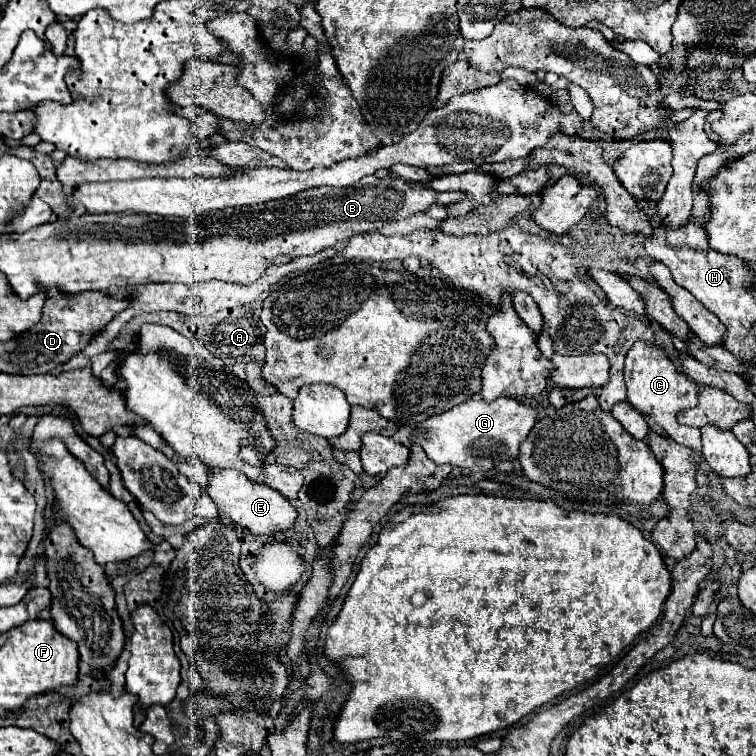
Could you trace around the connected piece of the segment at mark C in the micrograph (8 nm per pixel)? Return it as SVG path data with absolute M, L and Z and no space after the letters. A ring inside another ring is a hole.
M636 341L628 355L626 355L626 367L624 367L624 379L626 379L626 387L628 387L628 403L632 403L638 411L648 413L676 443L686 445L686 447L694 447L696 457L694 463L700 465L700 429L694 427L686 427L680 425L676 421L676 415L684 409L692 409L694 407L694 399L698 397L698 385L688 379L674 363L672 359L666 355L666 351L656 345L656 343L646 343L646 341Z

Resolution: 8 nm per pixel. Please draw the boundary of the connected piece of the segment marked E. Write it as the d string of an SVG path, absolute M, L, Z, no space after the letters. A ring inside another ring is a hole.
M206 467L206 475L208 475L206 493L210 495L214 505L220 509L220 513L226 513L236 525L250 529L254 535L274 535L294 525L298 517L298 509L288 499L284 499L284 495L278 495L272 487L266 487L264 483L254 483L246 475L234 469Z

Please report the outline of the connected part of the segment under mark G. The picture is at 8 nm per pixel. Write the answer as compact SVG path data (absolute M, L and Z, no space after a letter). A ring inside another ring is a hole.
M498 397L492 403L482 399L468 399L454 409L420 423L416 427L416 435L426 455L438 465L450 463L452 467L492 471L494 463L518 457L518 447L528 437L536 421L538 411L512 397Z

